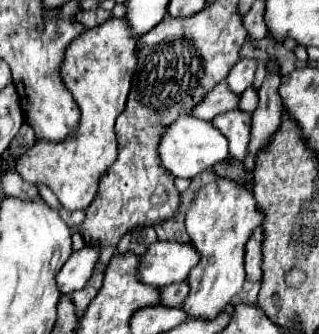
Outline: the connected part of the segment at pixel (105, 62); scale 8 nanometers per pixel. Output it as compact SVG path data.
M125 17L109 19L105 25L87 29L77 37L65 53L63 81L81 109L79 129L73 139L57 145L37 141L29 153L17 159L17 173L23 181L31 185L47 185L69 213L85 211L89 207L97 193L101 173L105 173L105 169L117 159L119 143L113 125L125 107L137 57L139 39L131 33L131 25Z

